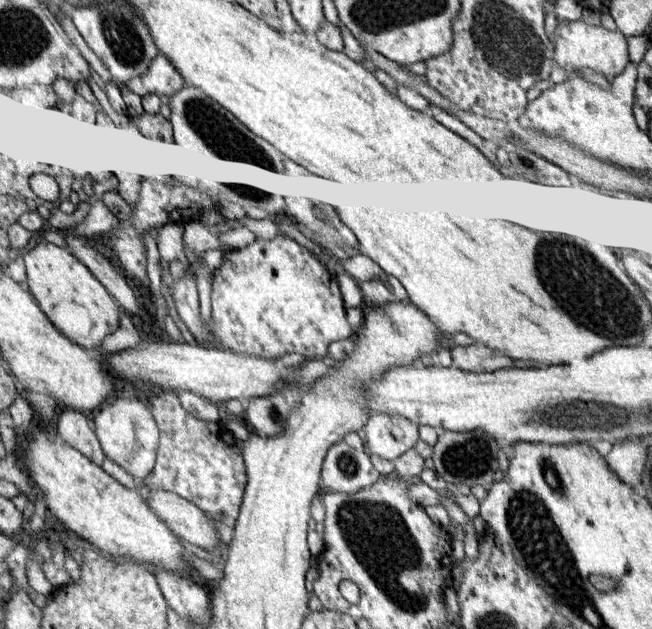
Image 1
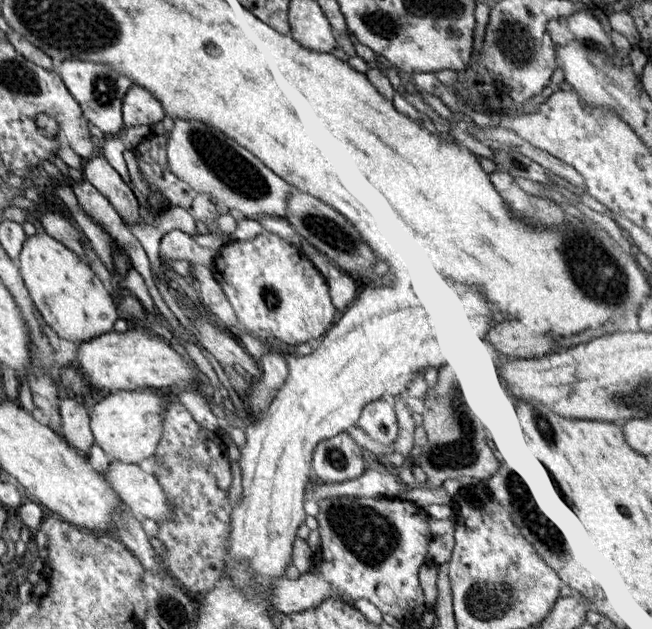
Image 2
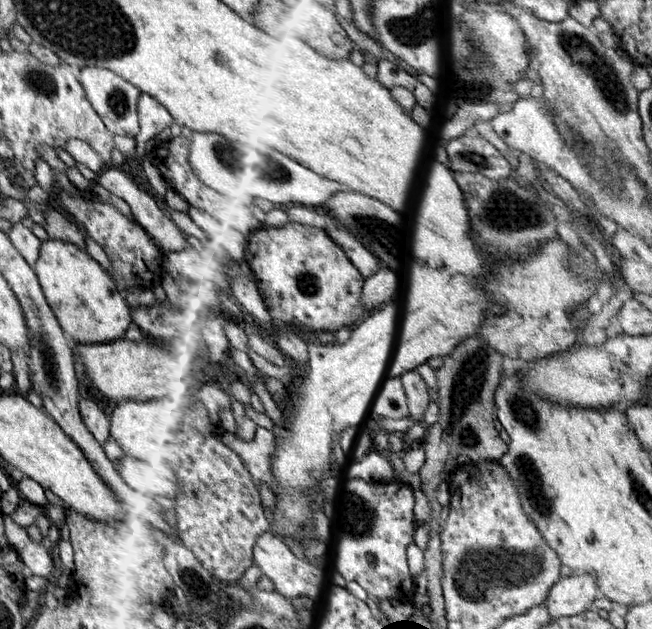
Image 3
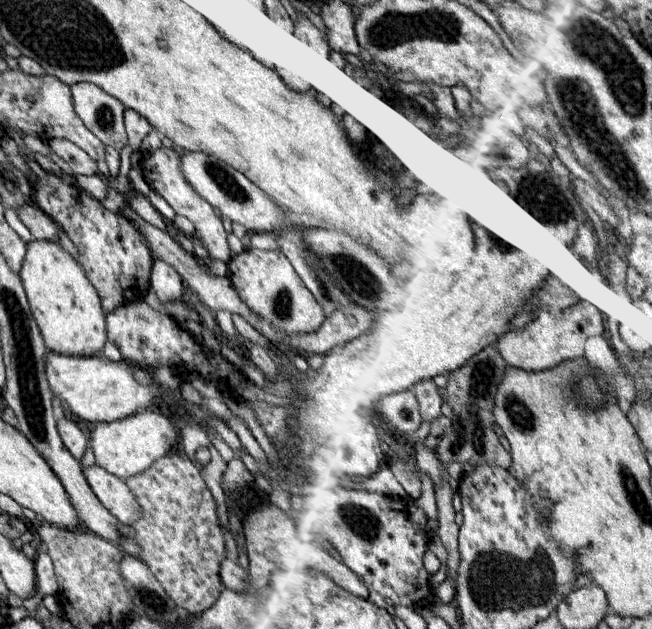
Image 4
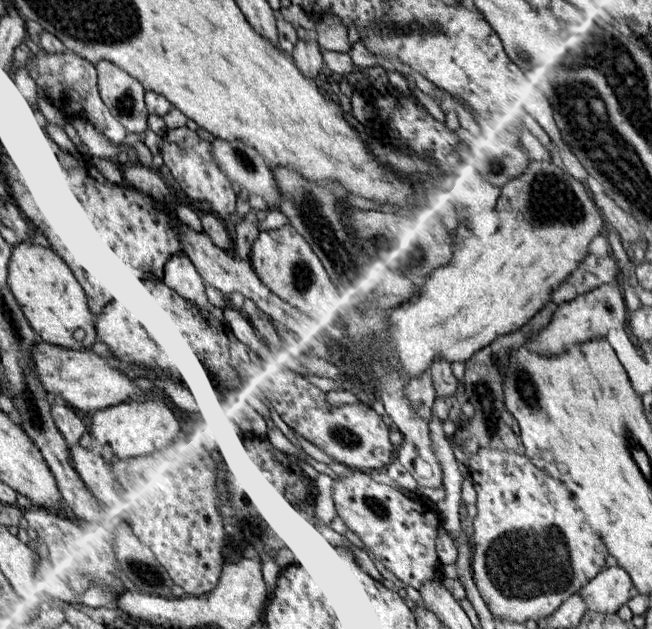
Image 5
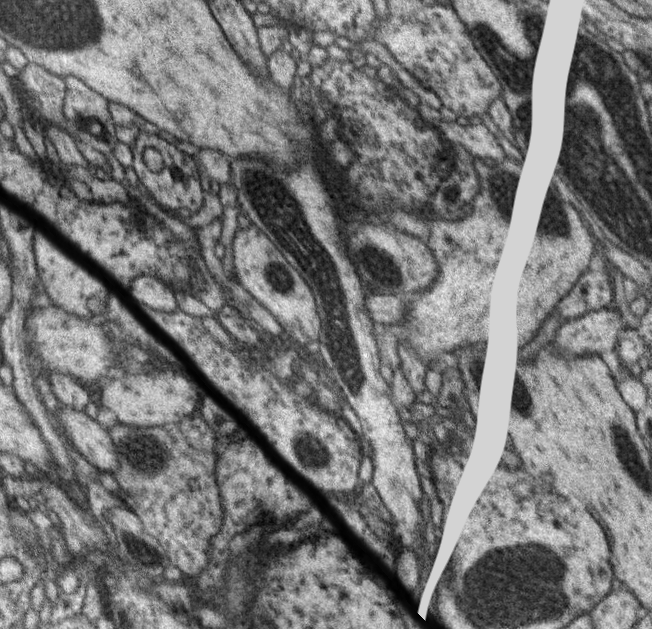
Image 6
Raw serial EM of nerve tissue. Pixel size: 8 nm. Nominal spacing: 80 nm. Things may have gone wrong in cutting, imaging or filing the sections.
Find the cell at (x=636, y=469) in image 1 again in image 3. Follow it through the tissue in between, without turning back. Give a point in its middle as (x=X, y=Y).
(x=651, y=422)

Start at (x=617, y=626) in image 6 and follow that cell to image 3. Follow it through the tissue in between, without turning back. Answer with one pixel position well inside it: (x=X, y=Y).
(x=574, y=596)

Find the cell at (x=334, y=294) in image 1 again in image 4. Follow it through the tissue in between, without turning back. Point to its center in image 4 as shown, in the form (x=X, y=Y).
(x=266, y=282)

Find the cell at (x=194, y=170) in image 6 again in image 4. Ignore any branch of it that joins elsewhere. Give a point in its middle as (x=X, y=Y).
(x=162, y=171)

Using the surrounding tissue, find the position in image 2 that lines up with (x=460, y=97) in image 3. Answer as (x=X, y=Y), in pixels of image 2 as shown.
(x=496, y=101)

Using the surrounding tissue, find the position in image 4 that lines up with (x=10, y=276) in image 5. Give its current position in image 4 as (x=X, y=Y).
(x=20, y=275)

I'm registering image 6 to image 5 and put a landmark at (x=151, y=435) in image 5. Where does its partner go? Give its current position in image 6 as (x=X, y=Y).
(x=166, y=407)

